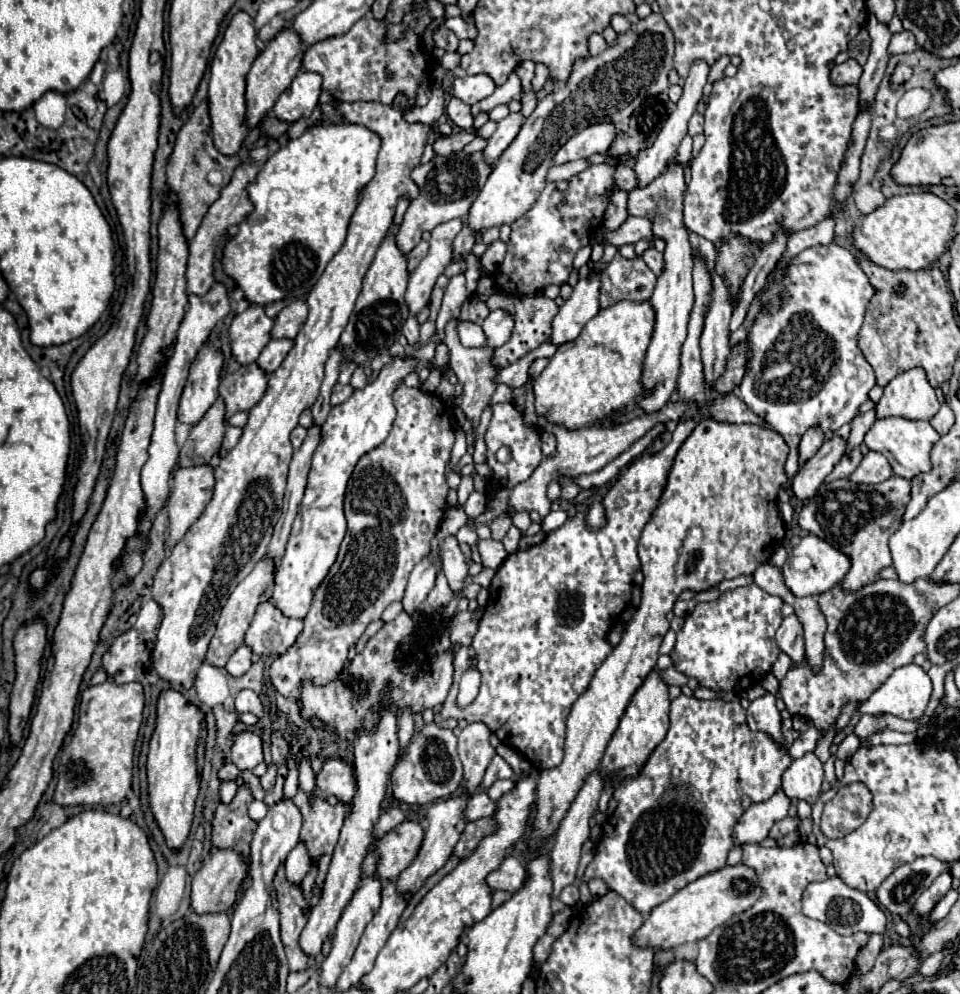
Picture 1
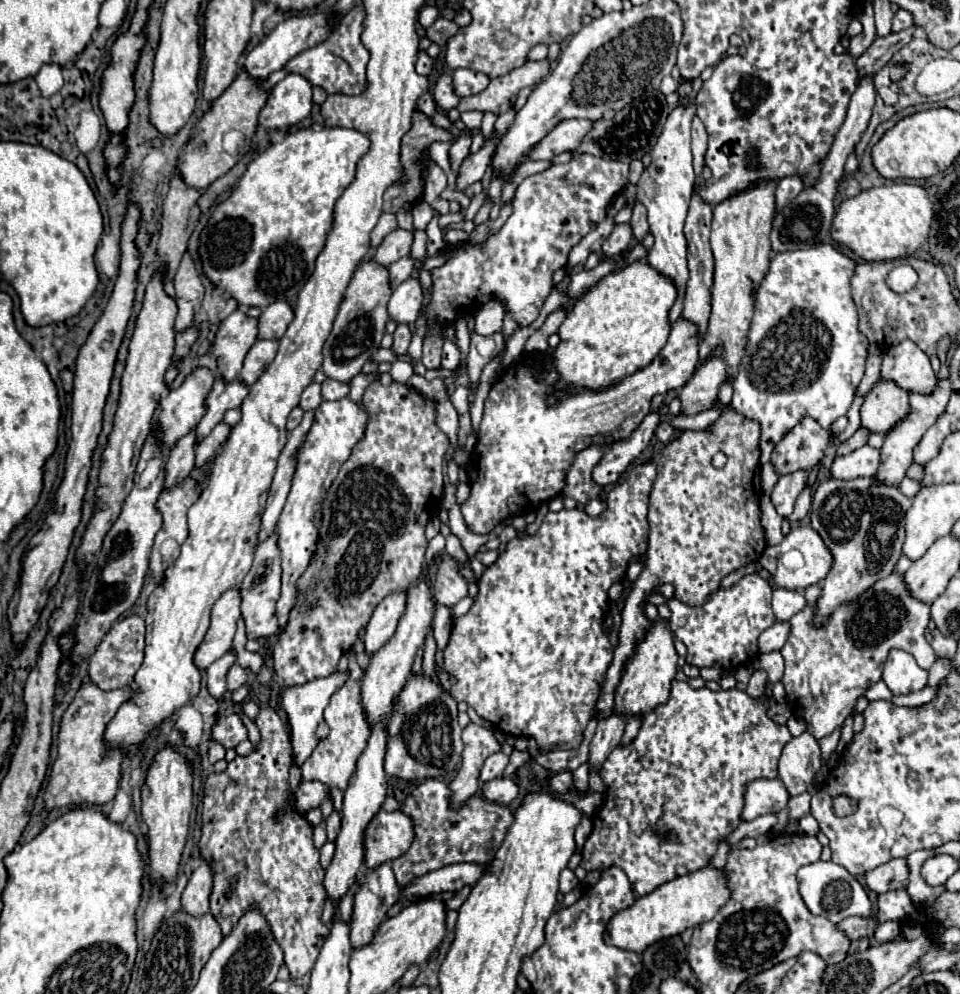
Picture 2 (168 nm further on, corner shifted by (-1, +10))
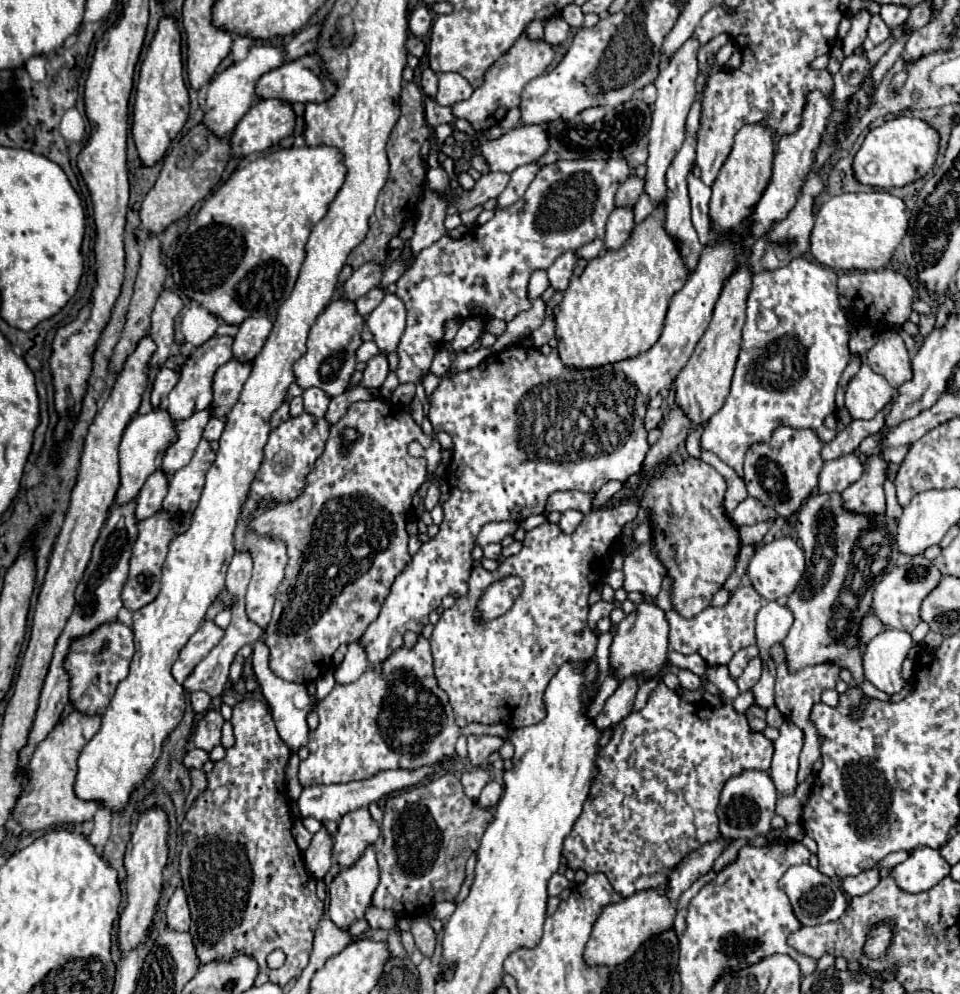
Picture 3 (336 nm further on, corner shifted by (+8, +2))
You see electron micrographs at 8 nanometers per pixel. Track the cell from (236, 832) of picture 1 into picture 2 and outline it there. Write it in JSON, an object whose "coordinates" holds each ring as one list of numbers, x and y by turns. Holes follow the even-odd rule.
{"coordinates":[[262,706,256,716,260,730,260,744,248,756,236,756,228,762,228,768,220,774,210,774,204,782,202,798,202,836,198,842,200,856,208,862,214,884,210,892,210,914,222,928,222,936,228,936,238,920,252,908,264,914,274,940,284,950,284,964,290,970,290,978,302,978,308,974,320,954,320,948,330,934,322,922,322,908,326,902,324,868,318,864,318,848,312,842,312,826,296,810,290,808,288,770,294,764,290,732,284,720,272,706],[230,782,240,782,242,790,234,800,224,798,224,790]]}

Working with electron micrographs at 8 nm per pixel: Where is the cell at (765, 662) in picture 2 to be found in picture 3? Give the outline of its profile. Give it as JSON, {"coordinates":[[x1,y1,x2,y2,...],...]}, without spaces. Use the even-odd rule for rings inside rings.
{"coordinates":[[751,692,747,694,739,694,735,700,733,700,733,706,737,712,747,712,751,706,755,706,755,696]]}

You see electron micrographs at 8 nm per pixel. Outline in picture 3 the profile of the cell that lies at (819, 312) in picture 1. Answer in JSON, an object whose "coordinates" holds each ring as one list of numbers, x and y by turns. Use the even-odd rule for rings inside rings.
{"coordinates":[[795,258,789,266,777,272,757,272,753,276,753,290,747,298,747,320,743,326,743,344,733,374,731,392,723,408,713,414,703,430,701,448,715,452,727,466,731,466,739,478,743,478,745,454,753,444,769,442,769,436,779,426,811,428,823,444,835,440,837,432,823,426,825,416,837,410,835,392,843,370,851,360,849,352,851,324,839,306,837,298,837,274,823,264]]}

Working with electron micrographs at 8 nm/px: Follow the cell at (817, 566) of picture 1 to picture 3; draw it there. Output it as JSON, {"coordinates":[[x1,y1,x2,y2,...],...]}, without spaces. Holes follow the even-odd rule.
{"coordinates":[[791,536,773,540,773,542,761,546,753,554,753,558,749,562,749,568,747,568,747,576,749,576,751,584,753,584,753,588,765,600,787,598,789,592,793,592,793,588,797,588,797,584,801,582,803,572,805,572,805,554,803,554,803,548]]}

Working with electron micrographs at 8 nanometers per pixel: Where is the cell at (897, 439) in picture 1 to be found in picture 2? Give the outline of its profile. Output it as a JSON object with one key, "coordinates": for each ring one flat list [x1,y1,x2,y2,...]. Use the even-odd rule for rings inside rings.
{"coordinates":[[880,378,874,388,864,396,862,404,862,426,886,434,894,428,894,420,902,420,906,416,908,392,902,390,896,382]]}

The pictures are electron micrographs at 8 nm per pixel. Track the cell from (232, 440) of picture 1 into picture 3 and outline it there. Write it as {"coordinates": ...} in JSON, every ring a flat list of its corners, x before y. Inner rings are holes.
{"coordinates":[[203,438,187,466,177,470,169,478,169,492,163,500,163,510,171,514,183,514,195,510,201,490,205,486,205,474,215,460,215,452,209,448,209,442]]}

